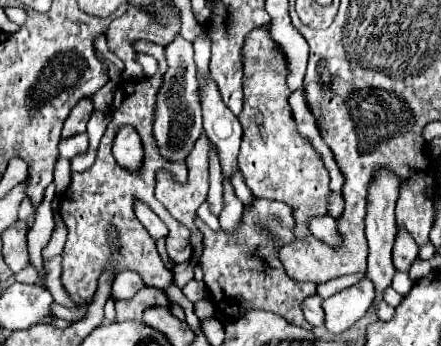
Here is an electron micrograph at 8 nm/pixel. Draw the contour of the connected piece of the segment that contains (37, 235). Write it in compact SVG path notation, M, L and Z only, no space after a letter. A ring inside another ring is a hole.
M52 182L44 192L44 198L37 209L35 223L27 235L28 252L30 262L38 272L37 283L46 288L42 250L48 244L54 228L54 221L51 212L51 201L55 198L56 188Z

